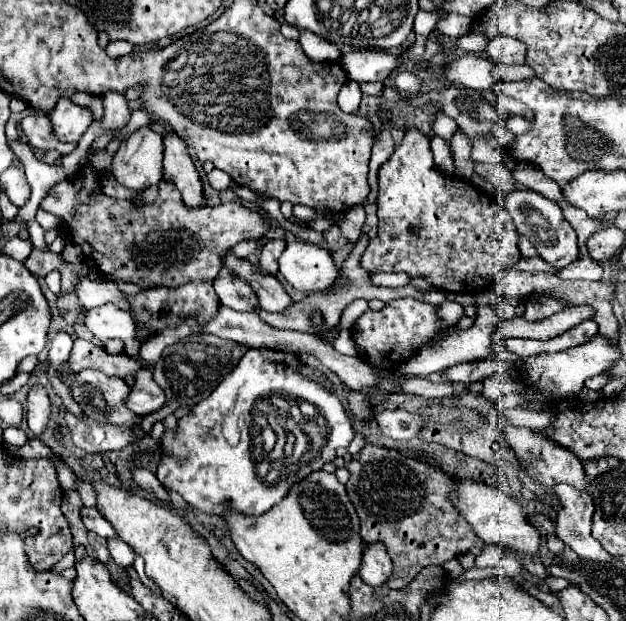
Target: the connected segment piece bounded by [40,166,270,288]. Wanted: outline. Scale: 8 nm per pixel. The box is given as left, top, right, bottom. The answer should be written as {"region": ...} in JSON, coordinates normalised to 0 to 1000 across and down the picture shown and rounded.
{"region":[[[134,267],[121,283],[118,293],[93,293],[77,306],[70,322],[64,325],[64,335],[73,341],[89,345],[93,351],[102,354],[109,386],[118,390],[121,377],[121,393],[131,396],[131,406],[137,415],[153,422],[153,432],[160,441],[166,441],[173,451],[188,448],[198,454],[214,454],[224,461],[291,461],[304,451],[329,448],[342,451],[355,432],[351,412],[377,396],[383,386],[406,383],[412,386],[431,370],[431,354],[415,348],[412,341],[403,341],[390,335],[387,329],[364,325],[364,329],[348,329],[329,338],[300,338],[291,329],[291,316],[284,303],[275,293],[259,290],[256,293],[256,309],[252,319],[236,329],[236,348],[230,338],[208,338],[208,325],[201,322],[179,322],[163,312],[163,300],[153,290],[153,277],[144,267]]]}

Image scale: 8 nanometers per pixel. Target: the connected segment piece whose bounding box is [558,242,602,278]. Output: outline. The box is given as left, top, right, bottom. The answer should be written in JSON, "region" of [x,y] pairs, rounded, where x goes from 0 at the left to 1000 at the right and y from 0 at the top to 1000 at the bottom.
{"region":[[[923,390],[927,412],[923,422],[914,422],[911,428],[898,432],[891,438],[895,448],[962,448],[962,428],[942,415],[936,406],[936,390]]]}

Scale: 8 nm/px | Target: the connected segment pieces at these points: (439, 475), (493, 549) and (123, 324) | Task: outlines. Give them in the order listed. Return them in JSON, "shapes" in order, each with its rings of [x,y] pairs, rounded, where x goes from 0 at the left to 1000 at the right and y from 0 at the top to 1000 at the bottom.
{"shapes":[[[[585,715],[553,744],[559,773],[556,799],[575,831],[575,860],[581,873],[613,873],[629,918],[617,934],[623,947],[642,947],[677,911],[706,911],[712,902],[738,895],[754,879],[770,879],[741,831],[719,812],[722,773],[712,760],[681,750],[668,741],[645,738],[636,725]]],[[[776,876],[770,892],[760,895],[760,911],[764,915],[780,915],[780,911],[796,911],[799,899],[802,899],[805,886],[802,879],[789,879],[789,876]]],[[[182,490],[141,499],[134,519],[157,548],[192,548],[198,551],[201,570],[214,570],[220,564],[211,509],[198,499],[188,499]]]]}

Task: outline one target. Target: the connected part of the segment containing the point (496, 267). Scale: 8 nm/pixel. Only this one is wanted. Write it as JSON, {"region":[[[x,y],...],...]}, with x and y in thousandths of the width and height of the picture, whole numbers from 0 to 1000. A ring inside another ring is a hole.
{"region":[[[652,206],[629,238],[626,251],[604,274],[604,380],[588,393],[578,412],[578,432],[604,438],[652,438],[661,444],[681,444],[690,461],[712,470],[744,470],[744,454],[773,454],[773,467],[788,456],[789,443],[815,432],[834,415],[827,399],[824,364],[786,316],[764,309],[751,290],[709,283],[696,274],[687,242],[687,225],[665,206]]]}

